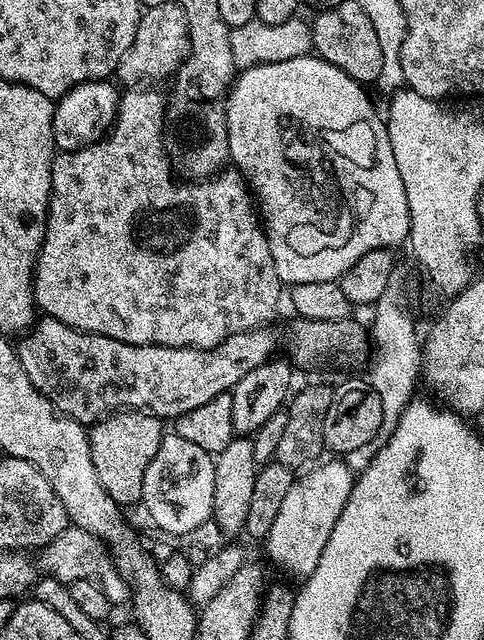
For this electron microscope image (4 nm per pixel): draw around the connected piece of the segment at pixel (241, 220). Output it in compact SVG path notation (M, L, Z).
M130 86L127 92L121 93L121 100L118 103L118 112L114 120L113 127L102 139L94 144L85 145L78 148L74 152L59 151L54 158L52 166L52 190L50 191L50 205L48 206L48 214L46 215L46 234L42 243L42 249L38 255L38 263L34 265L34 302L35 305L45 315L56 318L60 322L64 322L68 326L72 326L81 332L91 332L92 334L100 334L108 338L116 338L120 342L128 342L129 344L159 344L160 346L176 346L177 348L215 348L220 342L224 342L224 338L228 338L232 334L240 334L247 332L253 328L260 328L271 323L270 319L278 312L278 299L283 299L284 285L282 280L276 274L276 266L272 262L272 250L268 246L268 238L266 237L266 229L263 221L260 219L259 213L256 211L255 201L252 199L252 193L245 180L242 179L241 172L237 170L223 170L217 176L209 177L205 180L197 182L179 182L175 173L172 171L170 157L166 154L166 142L164 139L164 117L166 115L167 97L157 92L154 86Z

